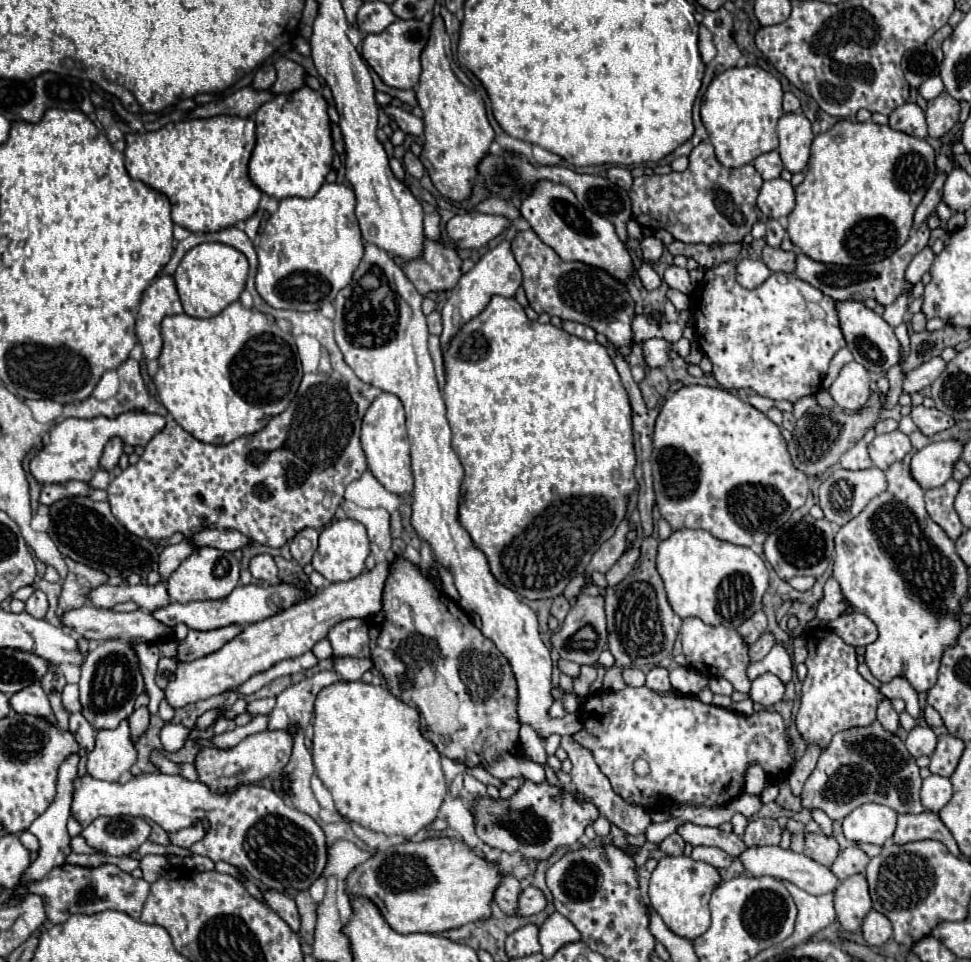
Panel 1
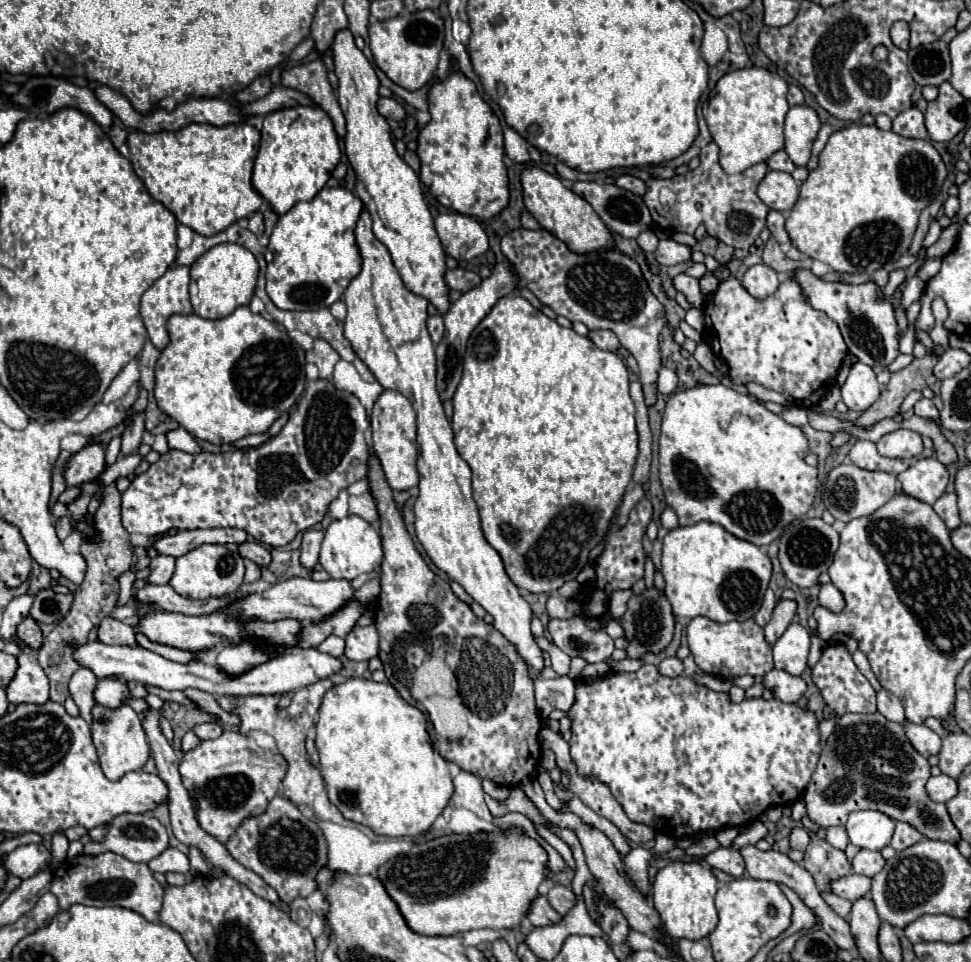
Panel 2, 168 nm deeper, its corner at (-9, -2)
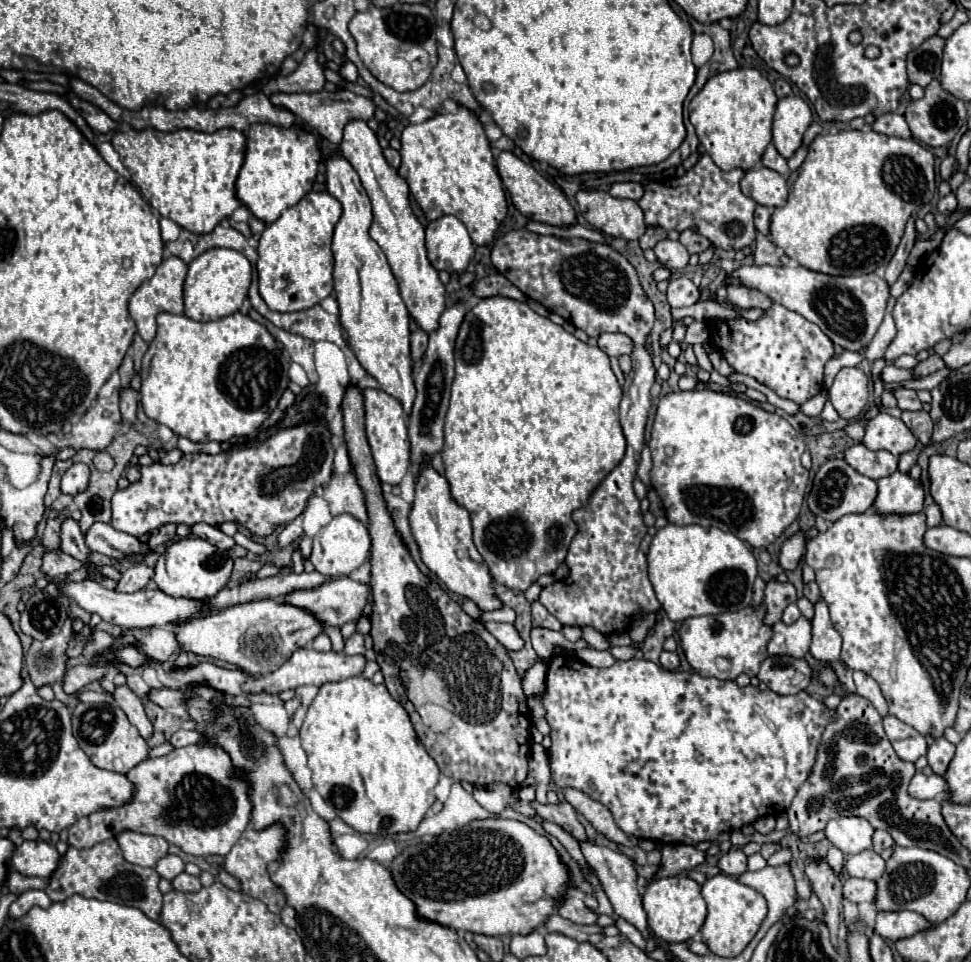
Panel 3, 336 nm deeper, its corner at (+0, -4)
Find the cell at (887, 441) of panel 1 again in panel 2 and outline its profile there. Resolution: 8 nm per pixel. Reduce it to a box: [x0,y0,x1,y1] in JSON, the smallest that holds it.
[877,429,923,461]

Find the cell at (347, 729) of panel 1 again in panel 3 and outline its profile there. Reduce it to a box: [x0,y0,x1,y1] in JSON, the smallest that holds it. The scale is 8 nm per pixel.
[300,677,440,837]

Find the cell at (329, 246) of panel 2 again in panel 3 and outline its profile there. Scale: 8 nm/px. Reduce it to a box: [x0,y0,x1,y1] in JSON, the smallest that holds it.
[256,191,342,313]

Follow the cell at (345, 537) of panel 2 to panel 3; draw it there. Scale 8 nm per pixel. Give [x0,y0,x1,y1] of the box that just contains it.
[310,513,370,577]

